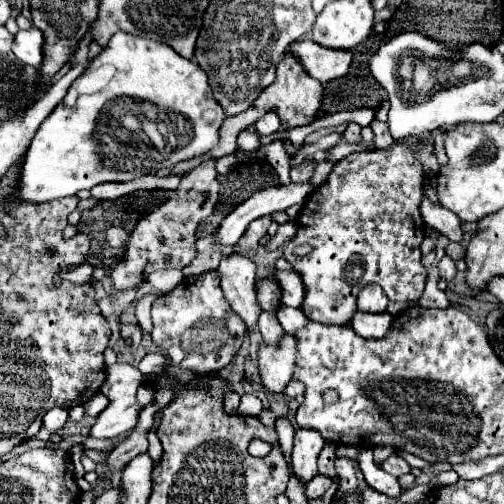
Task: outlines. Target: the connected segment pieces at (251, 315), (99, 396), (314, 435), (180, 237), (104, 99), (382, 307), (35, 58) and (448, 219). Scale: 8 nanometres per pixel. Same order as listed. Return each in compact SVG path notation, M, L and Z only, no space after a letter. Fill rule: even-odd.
M232 252L228 258L224 258L218 266L224 298L230 304L230 308L244 320L248 330L254 330L258 326L260 306L256 302L256 264L238 252Z
M96 392L86 404L84 404L84 412L86 412L86 416L90 416L90 418L96 418L100 416L100 412L108 406L108 398L102 394L102 392Z
M298 428L294 436L294 450L292 450L292 464L294 472L300 480L312 480L318 474L316 458L324 446L324 438L314 428Z
M214 158L202 160L192 172L184 176L180 186L172 192L170 200L164 202L162 206L150 210L134 232L130 234L124 262L112 266L110 276L114 280L114 286L118 290L126 290L130 286L140 286L150 272L156 270L166 270L166 268L178 268L182 270L188 266L196 254L196 228L200 226L202 220L206 220L216 204L218 204L218 180L214 176Z
M116 32L110 40L110 44L88 64L86 72L78 76L78 80L68 88L68 94L64 96L62 104L50 114L50 120L38 128L24 162L20 166L18 186L14 188L14 200L16 202L52 202L66 196L74 196L80 190L90 190L104 182L126 182L134 180L146 174L154 174L160 168L172 168L178 162L202 156L210 152L220 142L220 126L226 118L224 108L216 104L216 98L212 96L212 88L206 80L206 72L192 60L186 60L184 56L178 56L168 44L138 38L134 34ZM130 96L138 100L150 100L164 112L182 114L186 120L178 120L178 150L176 152L164 152L162 156L146 156L138 148L138 142L132 138L130 132L124 130L122 122L118 120L118 104L122 104L118 98Z
M378 284L364 286L358 294L358 310L360 312L386 312L388 296Z
M38 28L20 30L14 38L12 52L20 62L40 68L44 62L44 34Z
M426 196L422 200L422 218L430 228L440 230L444 236L448 236L452 242L462 242L462 220L454 216L454 212L442 208L440 204L432 204Z

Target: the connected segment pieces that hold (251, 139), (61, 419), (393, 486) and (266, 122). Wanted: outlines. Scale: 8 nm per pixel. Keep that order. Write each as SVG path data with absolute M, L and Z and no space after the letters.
M240 132L238 134L238 146L250 154L256 154L258 148L260 148L260 140L256 134L250 134L250 132Z
M52 408L44 416L44 428L54 434L64 426L66 420L68 420L68 410L66 408Z
M364 448L362 450L362 456L358 456L358 462L362 466L362 472L364 472L366 482L374 490L378 490L378 492L382 492L382 494L386 494L390 498L398 498L402 494L402 488L400 488L398 480L374 464L372 450L370 448Z
M266 112L266 114L256 122L256 130L258 130L258 134L262 134L262 136L274 134L274 132L278 132L280 128L282 128L282 124L280 124L280 118L278 118L276 112Z

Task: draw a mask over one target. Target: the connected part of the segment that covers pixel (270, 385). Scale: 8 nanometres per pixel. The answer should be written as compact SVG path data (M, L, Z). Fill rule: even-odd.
M284 334L284 340L278 346L260 344L258 368L262 384L268 390L284 392L286 384L292 380L298 360L298 340L292 334Z

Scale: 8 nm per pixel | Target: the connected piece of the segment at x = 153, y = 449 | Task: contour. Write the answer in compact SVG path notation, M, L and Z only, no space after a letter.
M153 431L148 432L147 439L149 442L147 453L154 462L158 462L163 454L162 444L157 434Z

